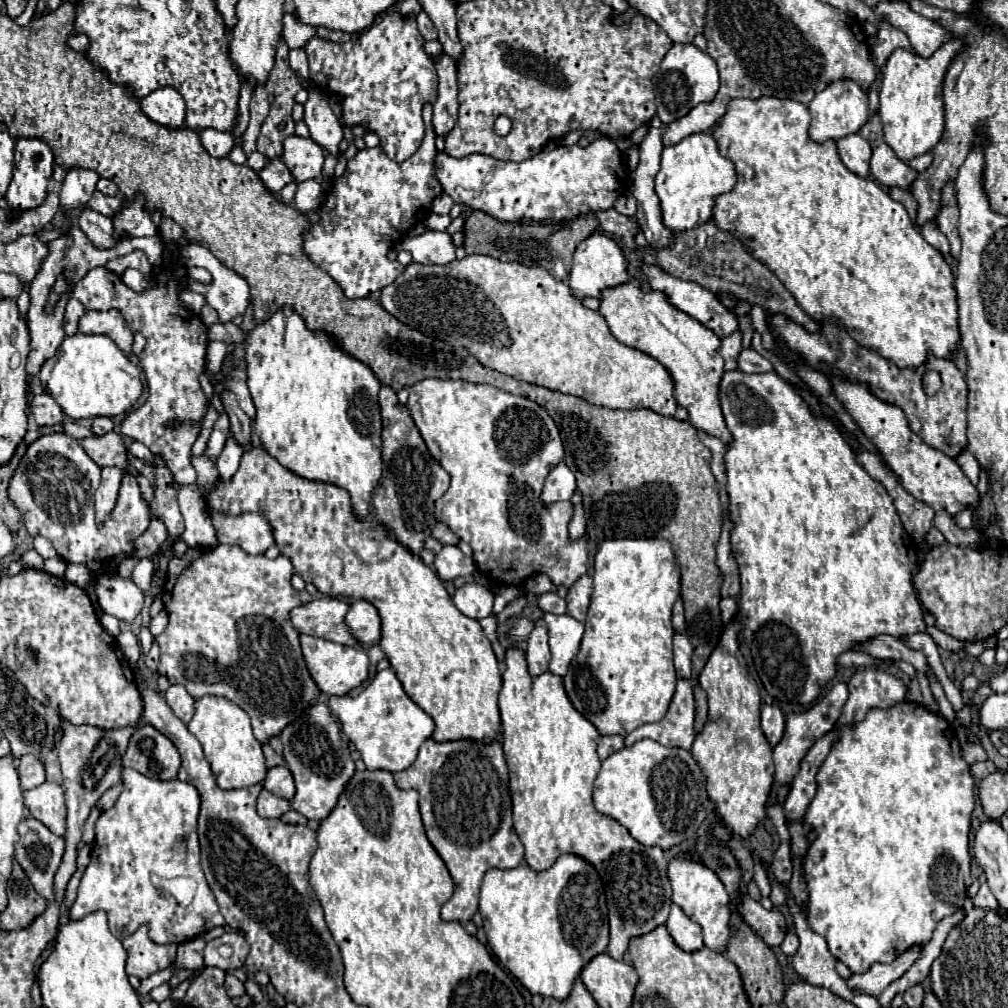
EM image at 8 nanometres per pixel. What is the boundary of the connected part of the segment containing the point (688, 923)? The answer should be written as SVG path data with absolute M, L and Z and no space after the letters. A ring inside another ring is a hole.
M672 905L666 927L668 927L672 939L678 943L678 947L682 947L684 951L698 951L704 947L700 925L696 925L692 919L688 919L686 913L678 905Z

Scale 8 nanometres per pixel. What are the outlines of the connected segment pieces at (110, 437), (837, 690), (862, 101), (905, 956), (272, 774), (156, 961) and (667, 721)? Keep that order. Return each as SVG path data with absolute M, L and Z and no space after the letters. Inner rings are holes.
M110 431L102 437L86 437L80 441L80 445L96 465L100 465L100 467L116 465L134 477L138 475L138 471L126 459L126 447L118 433Z
M838 683L834 685L814 707L810 707L808 711L804 713L788 713L786 715L786 731L784 731L784 737L782 741L774 747L774 765L776 765L776 773L774 773L774 783L772 783L772 795L770 797L776 797L778 789L782 785L792 785L792 779L794 775L800 771L800 761L804 759L804 755L808 753L808 749L820 739L824 737L824 733L828 733L836 719L840 717L842 713L842 707L848 699L848 687L846 683Z
M848 79L842 81L834 81L830 83L824 91L820 91L812 103L808 105L810 115L812 115L812 123L810 123L810 139L816 143L824 143L828 139L842 139L850 133L858 133L860 127L868 121L870 117L870 109L868 109L868 97L866 93Z
M912 947L906 953L902 953L894 963L884 965L884 963L874 963L866 973L852 973L846 979L846 985L850 991L864 993L864 995L874 995L878 997L892 981L902 977L908 967L920 957L920 947Z
M278 765L268 769L268 775L264 779L264 787L276 795L276 797L284 797L284 799L292 799L294 797L294 779L288 767Z
M144 925L138 929L134 935L122 941L122 945L128 949L128 959L130 959L130 975L142 979L148 979L152 973L166 969L174 957L176 957L176 945L156 945L148 937L148 927Z
M680 679L676 685L674 699L672 699L670 709L664 715L664 719L658 723L640 725L624 739L624 745L630 747L636 741L652 739L666 747L690 749L694 737L696 737L696 733L694 733L694 695L692 695L690 681Z

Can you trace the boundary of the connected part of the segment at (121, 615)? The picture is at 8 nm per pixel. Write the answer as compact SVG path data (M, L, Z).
M116 573L100 577L96 593L102 611L118 617L120 621L132 621L144 607L144 593L132 579L122 579Z

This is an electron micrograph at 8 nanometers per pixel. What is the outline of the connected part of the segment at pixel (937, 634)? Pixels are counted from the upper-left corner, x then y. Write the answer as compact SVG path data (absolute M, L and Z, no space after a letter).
M928 627L928 633L930 633L930 637L936 641L936 645L938 645L940 649L944 649L944 651L962 651L962 649L966 647L964 641L960 641L960 639L952 637L952 635L944 633L944 631L940 631L938 627Z

